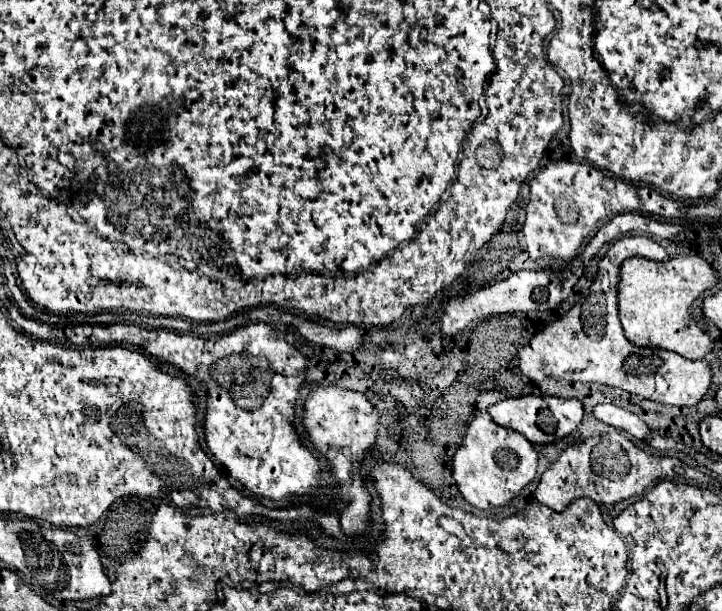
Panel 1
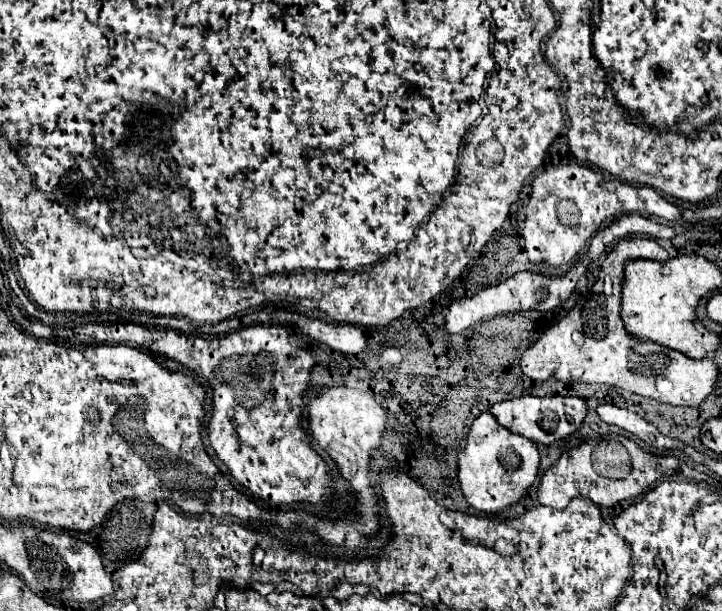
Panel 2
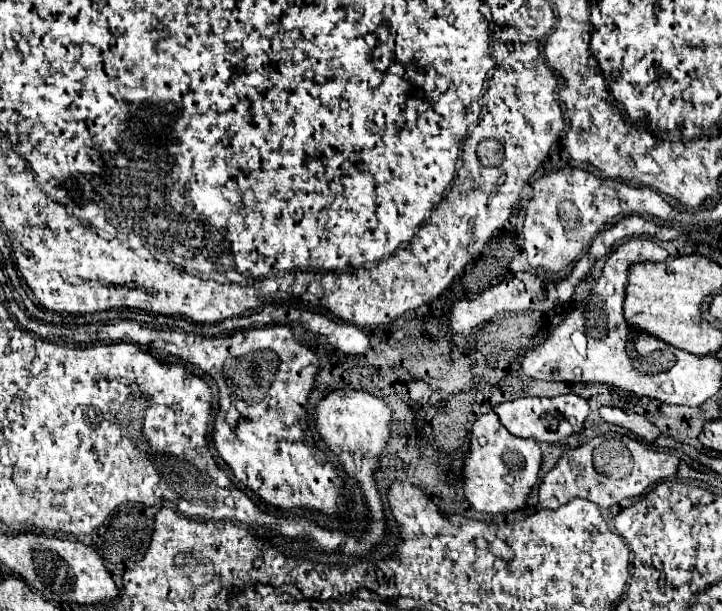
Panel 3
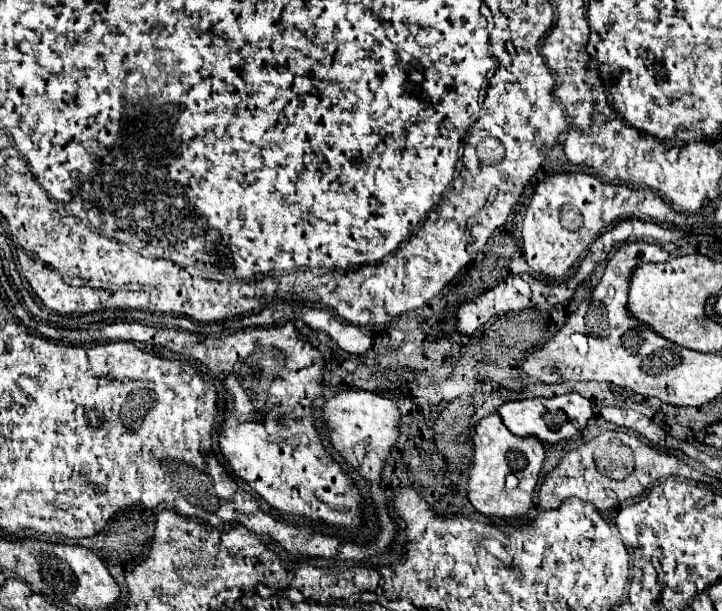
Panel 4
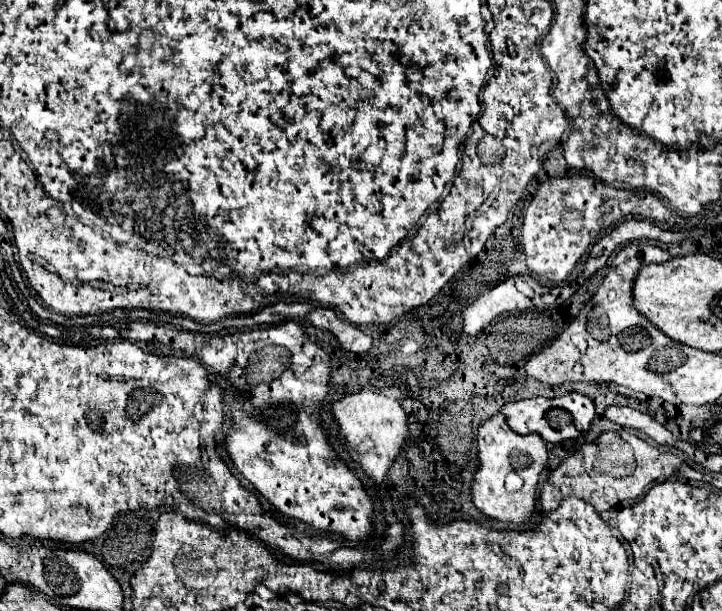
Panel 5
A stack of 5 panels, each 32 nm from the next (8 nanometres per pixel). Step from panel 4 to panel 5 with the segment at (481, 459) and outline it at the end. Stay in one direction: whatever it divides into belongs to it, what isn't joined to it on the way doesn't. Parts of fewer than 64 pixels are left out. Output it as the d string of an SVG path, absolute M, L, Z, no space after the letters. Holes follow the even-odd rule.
M494 414L492 418L484 420L478 426L476 448L478 448L478 454L476 454L478 468L474 472L474 480L472 480L472 488L470 488L472 504L482 514L496 518L496 520L502 520L502 522L524 524L526 520L530 520L530 516L534 512L536 484L538 484L540 472L546 468L546 462L548 462L546 442L534 434L520 436L520 434L512 432L508 428L508 424L504 424L504 416ZM506 470L514 470L524 480L524 486L518 492L506 492L506 488L504 488Z

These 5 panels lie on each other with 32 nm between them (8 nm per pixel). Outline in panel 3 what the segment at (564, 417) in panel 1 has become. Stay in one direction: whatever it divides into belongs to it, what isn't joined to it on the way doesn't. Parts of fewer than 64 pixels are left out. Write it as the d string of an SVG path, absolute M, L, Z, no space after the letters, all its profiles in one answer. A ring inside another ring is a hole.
M566 394L566 396L554 396L554 398L518 398L518 400L502 402L494 406L492 412L498 414L500 424L508 428L512 434L522 438L532 438L536 442L554 444L562 438L568 438L580 432L590 408L584 398L576 394Z

